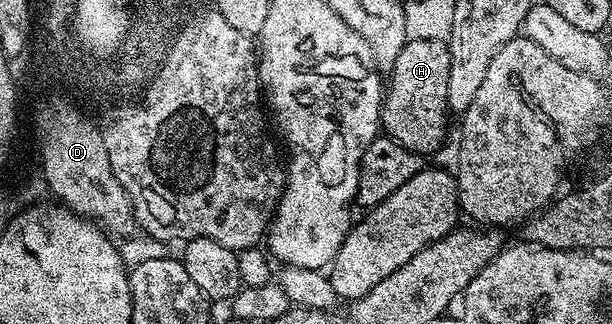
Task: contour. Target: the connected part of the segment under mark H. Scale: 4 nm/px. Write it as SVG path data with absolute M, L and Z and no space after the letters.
M412 38L400 48L400 56L396 56L396 64L388 72L380 126L385 137L399 142L413 154L429 156L433 150L441 148L446 138L449 63L450 48L445 41Z

